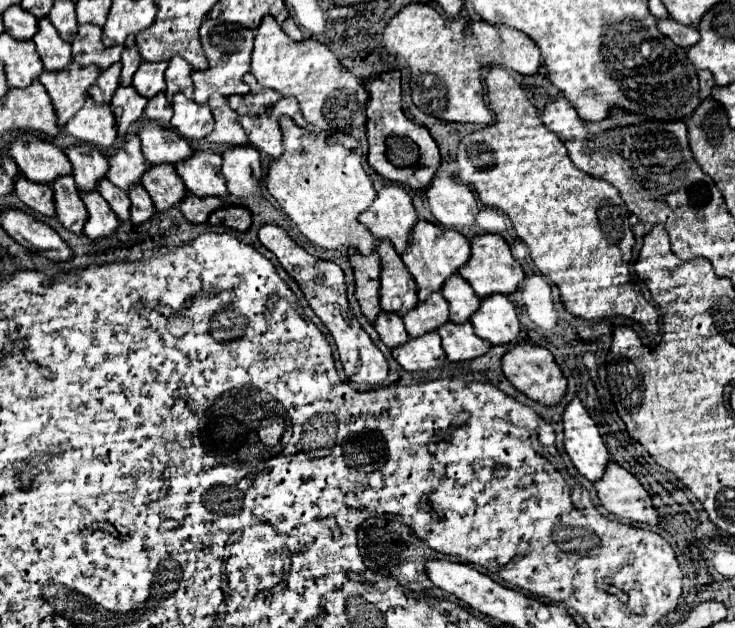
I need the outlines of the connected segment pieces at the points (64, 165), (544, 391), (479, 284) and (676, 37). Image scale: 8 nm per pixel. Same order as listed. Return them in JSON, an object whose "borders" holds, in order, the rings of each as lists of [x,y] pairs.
{"borders":[[[[22,134],[10,142],[10,154],[24,178],[40,184],[52,184],[62,176],[72,174],[72,164],[64,150],[42,142],[32,134]]],[[[524,344],[524,346],[510,348],[502,358],[502,370],[504,370],[504,376],[508,378],[508,382],[516,390],[520,390],[528,398],[532,398],[544,406],[556,406],[566,396],[566,378],[564,378],[562,370],[558,368],[558,364],[554,362],[552,354],[542,346]]],[[[484,234],[484,236],[476,236],[472,240],[472,256],[470,260],[462,266],[462,270],[458,272],[462,278],[466,278],[476,296],[478,298],[488,298],[492,294],[504,294],[504,296],[510,296],[518,290],[518,284],[522,284],[524,280],[524,272],[520,268],[520,264],[512,258],[510,254],[510,248],[508,244],[504,242],[502,236],[498,234]]],[[[660,18],[658,20],[658,30],[668,36],[674,44],[682,46],[682,48],[690,48],[692,44],[696,44],[696,40],[700,38],[700,34],[696,32],[694,26],[686,26],[676,22],[674,18]]]]}

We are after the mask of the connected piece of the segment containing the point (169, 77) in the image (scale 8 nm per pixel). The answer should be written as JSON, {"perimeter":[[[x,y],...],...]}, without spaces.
{"perimeter":[[[180,56],[172,58],[172,62],[168,62],[168,70],[166,70],[166,98],[172,100],[174,94],[184,94],[186,98],[192,98],[192,66],[182,60]]]}

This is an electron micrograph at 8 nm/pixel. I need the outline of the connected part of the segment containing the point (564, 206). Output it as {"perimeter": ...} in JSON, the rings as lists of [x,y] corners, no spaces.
{"perimeter":[[[528,100],[496,112],[492,124],[468,134],[458,146],[456,162],[458,180],[474,186],[484,206],[502,210],[512,220],[516,234],[530,248],[530,256],[538,270],[550,280],[558,280],[562,304],[572,316],[586,320],[628,316],[640,322],[648,330],[648,336],[658,332],[658,310],[644,300],[628,270],[632,260],[634,234],[630,230],[626,204],[612,184],[594,178],[572,164],[564,142],[542,126],[536,108]]]}

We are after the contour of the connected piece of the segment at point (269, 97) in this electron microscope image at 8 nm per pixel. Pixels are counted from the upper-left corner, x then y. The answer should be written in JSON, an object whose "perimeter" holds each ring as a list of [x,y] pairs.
{"perimeter":[[[248,72],[244,74],[244,82],[250,86],[250,92],[244,94],[244,96],[230,96],[230,106],[240,114],[250,114],[250,116],[256,116],[256,114],[264,114],[264,112],[270,112],[272,106],[282,98],[278,92],[270,90],[270,88],[264,88],[258,84],[258,80]]]}

